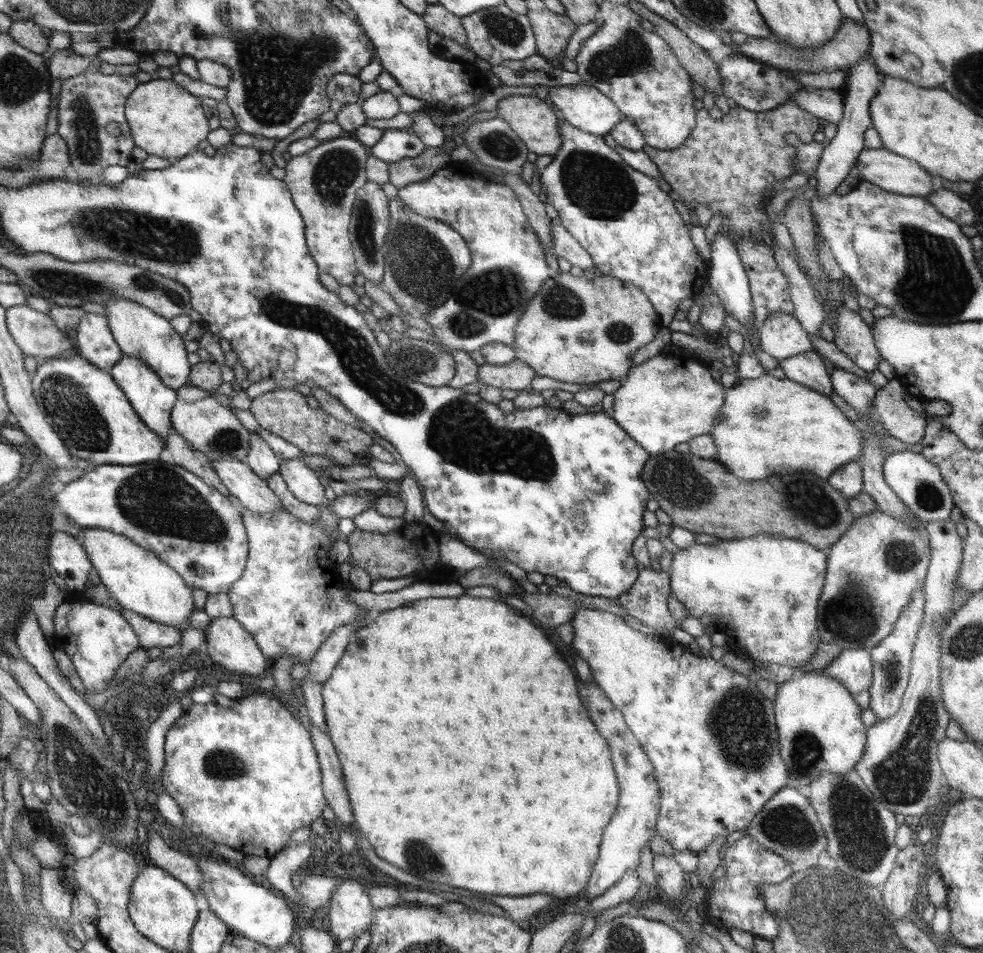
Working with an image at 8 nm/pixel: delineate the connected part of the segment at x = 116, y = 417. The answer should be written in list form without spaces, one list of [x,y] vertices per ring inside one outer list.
[[[79,354],[68,358],[50,358],[31,373],[30,384],[36,396],[36,403],[40,405],[46,421],[52,428],[56,428],[56,432],[64,440],[64,446],[73,457],[83,458],[90,464],[94,462],[94,464],[130,466],[163,459],[165,440],[140,419],[140,415],[115,377],[108,371],[96,367],[91,361],[84,360],[84,357],[80,357]]]

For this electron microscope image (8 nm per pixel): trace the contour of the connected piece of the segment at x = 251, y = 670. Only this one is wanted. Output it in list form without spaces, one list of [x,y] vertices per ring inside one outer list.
[[[233,616],[213,619],[204,629],[204,642],[198,650],[206,652],[214,662],[221,664],[224,670],[248,674],[248,676],[263,676],[268,672],[270,659],[264,656],[256,644],[255,637],[248,634],[247,629],[242,628],[242,625]]]

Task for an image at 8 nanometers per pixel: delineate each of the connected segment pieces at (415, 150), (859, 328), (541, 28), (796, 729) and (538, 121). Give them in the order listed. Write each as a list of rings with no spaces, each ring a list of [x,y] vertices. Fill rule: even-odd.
[[[388,128],[383,130],[382,138],[373,146],[373,155],[384,162],[395,163],[406,158],[416,158],[424,152],[427,146],[414,133],[410,134],[406,129]]]
[[[842,306],[836,318],[836,336],[833,340],[842,353],[848,355],[856,366],[874,372],[880,362],[880,354],[870,327],[860,313]]]
[[[528,9],[526,16],[534,28],[538,44],[537,54],[550,61],[562,57],[568,41],[577,28],[576,23],[566,15],[546,9]]]
[[[822,670],[805,672],[799,678],[779,684],[775,702],[775,720],[779,728],[781,756],[788,765],[788,786],[804,790],[822,771],[846,774],[854,770],[866,752],[867,733],[860,720],[860,704],[836,677]]]
[[[510,95],[499,100],[496,107],[498,116],[502,117],[516,132],[516,135],[524,141],[531,157],[545,154],[546,156],[554,156],[560,150],[562,137],[560,137],[558,116],[552,110],[552,106],[548,106],[544,99],[540,99],[536,95]]]

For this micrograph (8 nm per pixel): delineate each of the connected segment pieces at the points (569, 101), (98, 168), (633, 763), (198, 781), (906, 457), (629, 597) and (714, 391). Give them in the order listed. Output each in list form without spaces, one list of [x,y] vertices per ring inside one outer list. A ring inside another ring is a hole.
[[[586,83],[554,86],[549,98],[564,113],[564,120],[596,136],[609,134],[624,117],[611,97]]]
[[[93,62],[88,70],[78,76],[61,81],[61,90],[58,105],[58,131],[57,133],[66,141],[70,164],[77,180],[80,182],[93,182],[96,175],[108,166],[127,166],[132,162],[134,140],[127,123],[127,100],[138,87],[138,80],[130,74],[102,74],[98,63]],[[110,122],[120,124],[122,129],[119,136],[114,136],[106,131]]]
[[[594,681],[592,686],[584,686],[584,700],[588,700],[588,708],[592,708],[592,716],[596,716],[600,732],[612,740],[612,752],[616,752],[616,772],[620,774],[620,784],[624,786],[624,796],[620,796],[620,812],[616,812],[616,820],[608,824],[608,836],[604,836],[604,842],[600,844],[600,860],[596,862],[594,874],[582,894],[591,900],[614,887],[623,875],[639,864],[643,847],[650,844],[657,835],[655,827],[660,811],[660,790],[651,760],[644,753],[635,734],[628,729],[626,718]]]
[[[246,694],[243,698],[236,700],[233,708],[223,708],[217,703],[193,703],[186,710],[176,723],[168,729],[165,736],[165,763],[162,768],[161,780],[164,788],[170,796],[178,802],[185,817],[185,827],[208,840],[209,844],[224,844],[234,850],[238,850],[244,855],[252,857],[269,856],[273,858],[283,848],[292,845],[292,831],[302,828],[310,828],[316,818],[322,817],[322,806],[326,806],[326,797],[322,792],[322,773],[320,770],[317,753],[310,736],[310,731],[306,730],[302,721],[289,712],[278,699],[264,694]]]
[[[910,448],[890,454],[883,462],[883,475],[898,498],[921,520],[930,523],[952,519],[955,504],[949,487],[943,480],[940,469],[926,460],[924,455],[913,452]]]
[[[644,568],[644,570],[640,570],[640,576],[636,578],[634,586],[632,586],[628,592],[620,594],[616,601],[620,603],[622,611],[626,611],[626,614],[637,618],[640,622],[642,622],[642,624],[646,624],[646,626],[650,626],[650,628],[667,632],[667,639],[674,640],[688,646],[695,640],[695,638],[691,634],[688,634],[685,630],[682,630],[682,628],[678,628],[677,621],[671,615],[668,608],[670,592],[671,580],[669,573],[662,570],[657,572],[652,568]]]
[[[664,354],[652,356],[632,367],[632,371],[621,380],[621,386],[613,393],[612,417],[624,428],[624,432],[628,432],[650,455],[674,450],[676,444],[688,442],[700,434],[710,435],[716,418],[720,416],[720,408],[727,394],[726,388],[722,386],[722,382],[714,380],[710,370],[706,370],[702,364],[698,364],[694,370],[686,370],[684,364],[688,360],[694,358],[668,358]]]

